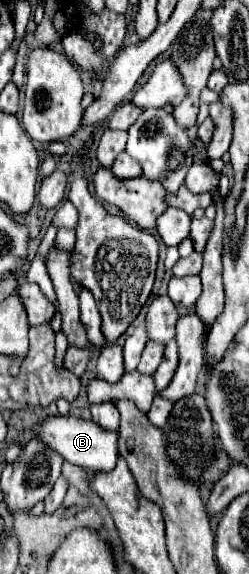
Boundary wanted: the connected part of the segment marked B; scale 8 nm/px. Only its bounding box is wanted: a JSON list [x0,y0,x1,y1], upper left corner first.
[36,415,120,473]

